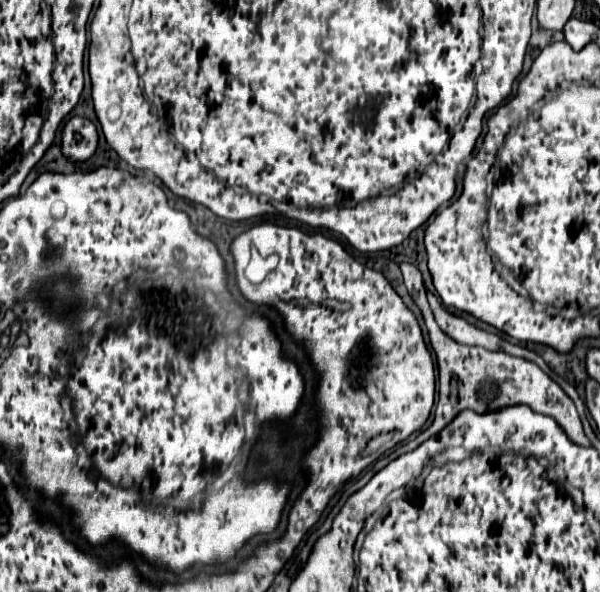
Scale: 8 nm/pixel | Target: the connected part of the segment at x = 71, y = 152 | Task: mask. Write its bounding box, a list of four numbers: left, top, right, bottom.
[63,116,97,160]

